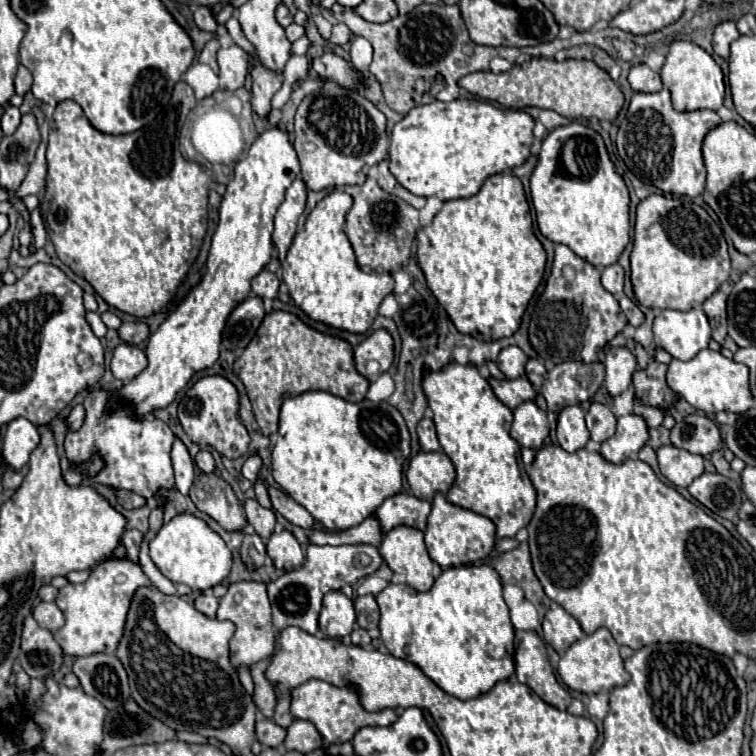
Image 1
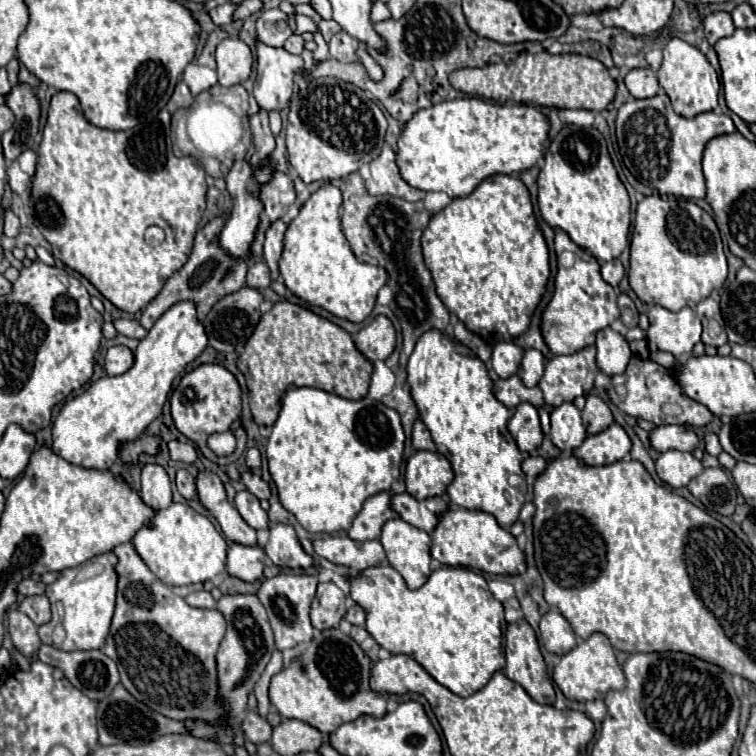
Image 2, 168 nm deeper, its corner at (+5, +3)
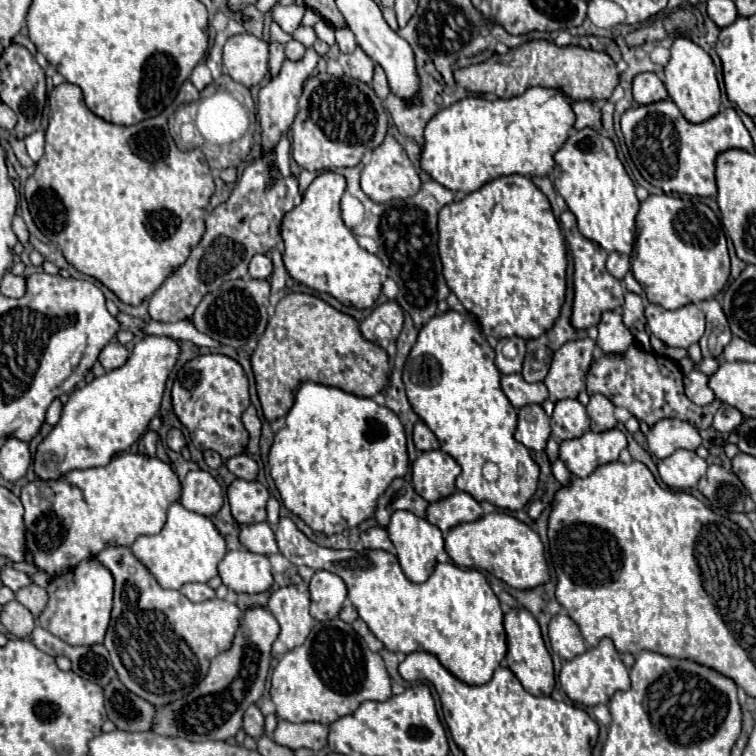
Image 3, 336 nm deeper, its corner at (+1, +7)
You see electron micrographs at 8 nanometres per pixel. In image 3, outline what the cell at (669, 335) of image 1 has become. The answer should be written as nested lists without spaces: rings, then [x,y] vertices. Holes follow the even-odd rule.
[[[650,303],[644,315],[648,319],[648,329],[652,335],[670,347],[688,349],[704,335],[704,313],[694,303],[674,311]]]

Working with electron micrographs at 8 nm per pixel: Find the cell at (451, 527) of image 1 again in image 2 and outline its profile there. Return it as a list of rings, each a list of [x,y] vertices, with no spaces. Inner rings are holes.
[[[450,505],[438,519],[434,531],[430,533],[432,547],[430,555],[442,565],[478,569],[492,575],[508,575],[524,571],[524,555],[516,545],[516,539],[502,529],[490,513],[470,511],[464,507]]]

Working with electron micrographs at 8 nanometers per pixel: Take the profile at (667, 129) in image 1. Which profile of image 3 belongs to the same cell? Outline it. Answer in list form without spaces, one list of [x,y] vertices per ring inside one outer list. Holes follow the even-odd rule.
[[[672,99],[632,107],[622,115],[622,135],[634,165],[640,175],[654,187],[662,187],[664,193],[686,193],[696,197],[716,195],[716,157],[728,149],[742,149],[754,153],[754,143],[746,131],[738,113],[722,109],[718,115],[704,123],[690,123],[682,117]]]

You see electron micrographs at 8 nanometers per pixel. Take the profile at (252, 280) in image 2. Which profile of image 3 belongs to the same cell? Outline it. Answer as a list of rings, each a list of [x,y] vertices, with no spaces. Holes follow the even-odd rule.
[[[254,255],[250,265],[248,265],[248,273],[254,279],[268,279],[272,275],[272,261],[268,255]]]

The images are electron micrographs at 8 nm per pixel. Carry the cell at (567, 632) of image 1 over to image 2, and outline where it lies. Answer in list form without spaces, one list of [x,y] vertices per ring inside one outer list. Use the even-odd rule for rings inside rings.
[[[550,607],[550,611],[542,617],[540,633],[542,633],[544,647],[554,655],[564,655],[568,653],[568,649],[576,647],[578,643],[570,623],[564,619],[564,615],[556,607]]]

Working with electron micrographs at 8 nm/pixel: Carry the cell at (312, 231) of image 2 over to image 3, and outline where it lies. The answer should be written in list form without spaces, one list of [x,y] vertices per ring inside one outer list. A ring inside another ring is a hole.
[[[324,171],[310,183],[302,203],[286,213],[280,223],[280,235],[286,247],[282,259],[290,277],[302,285],[320,293],[330,293],[344,305],[368,309],[376,303],[388,269],[378,255],[362,249],[352,231],[342,223],[340,199],[344,191],[344,177],[334,171]]]

